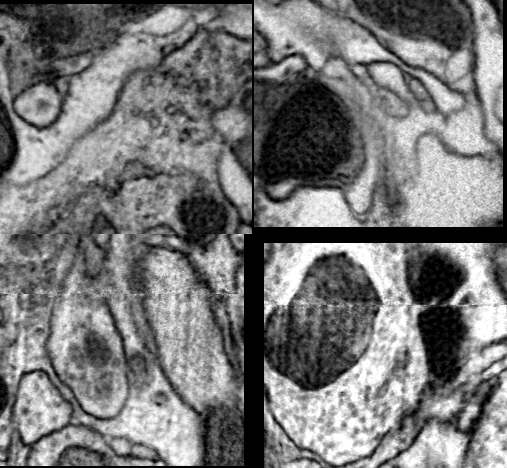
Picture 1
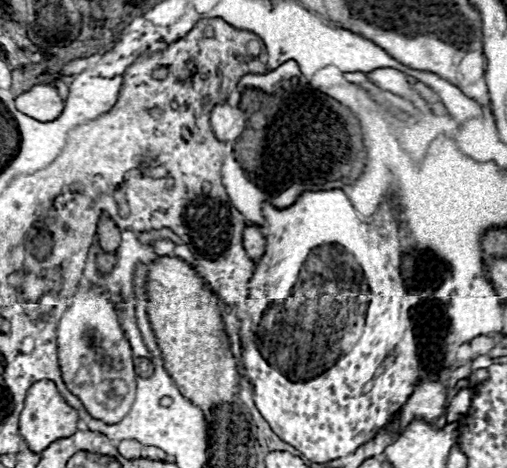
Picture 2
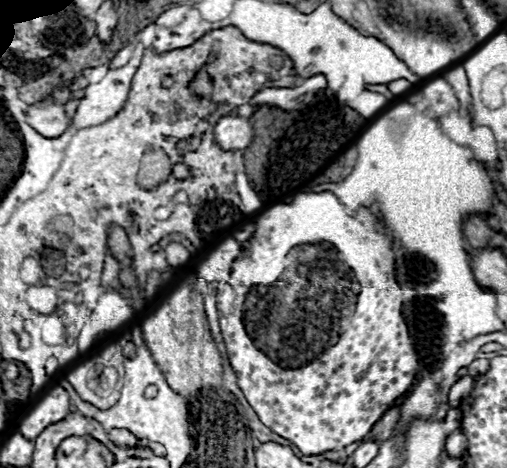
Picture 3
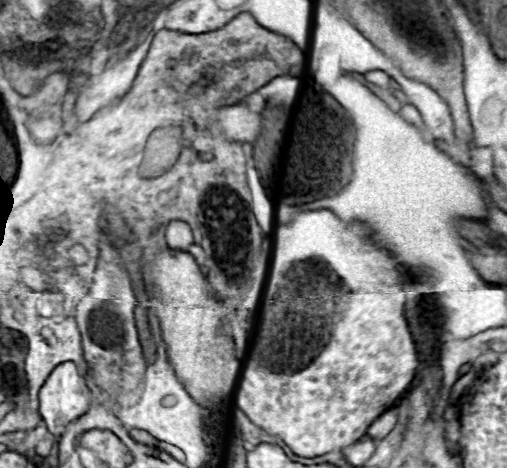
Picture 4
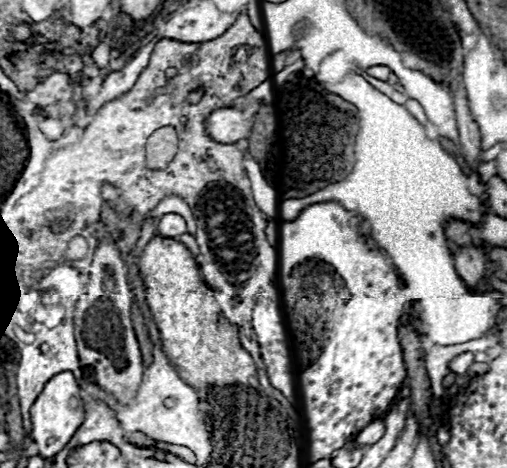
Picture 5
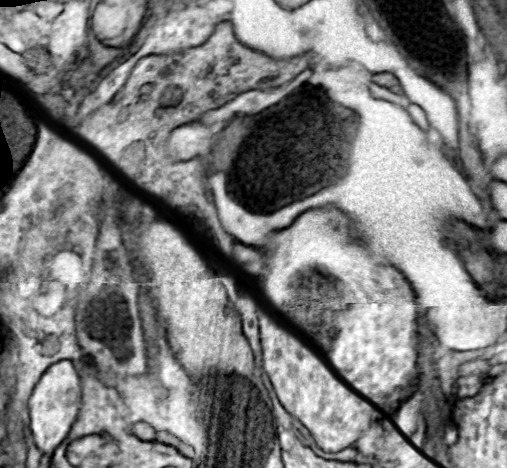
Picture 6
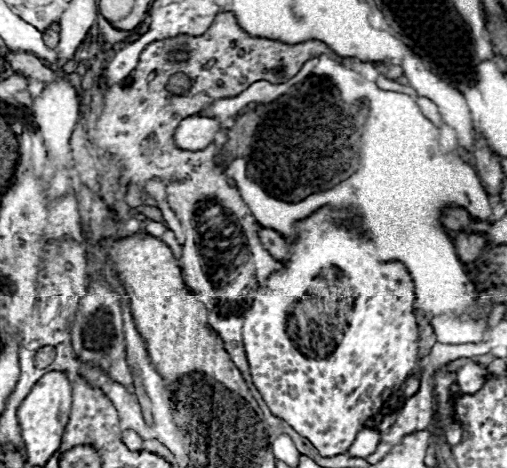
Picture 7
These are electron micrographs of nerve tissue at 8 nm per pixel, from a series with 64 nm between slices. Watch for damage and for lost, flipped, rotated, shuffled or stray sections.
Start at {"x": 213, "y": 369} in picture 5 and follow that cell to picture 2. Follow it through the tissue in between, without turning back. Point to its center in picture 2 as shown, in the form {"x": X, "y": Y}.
{"x": 183, "y": 313}

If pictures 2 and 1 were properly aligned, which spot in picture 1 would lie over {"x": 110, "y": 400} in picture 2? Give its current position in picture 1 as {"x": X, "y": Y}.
{"x": 102, "y": 395}

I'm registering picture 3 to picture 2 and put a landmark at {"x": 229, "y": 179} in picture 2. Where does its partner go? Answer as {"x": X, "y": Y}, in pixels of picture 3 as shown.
{"x": 239, "y": 188}

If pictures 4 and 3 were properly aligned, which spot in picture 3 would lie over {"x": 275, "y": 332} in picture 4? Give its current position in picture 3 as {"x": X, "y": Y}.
{"x": 285, "y": 317}

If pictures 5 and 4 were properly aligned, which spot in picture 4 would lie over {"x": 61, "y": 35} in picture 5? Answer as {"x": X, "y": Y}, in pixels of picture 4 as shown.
{"x": 59, "y": 31}

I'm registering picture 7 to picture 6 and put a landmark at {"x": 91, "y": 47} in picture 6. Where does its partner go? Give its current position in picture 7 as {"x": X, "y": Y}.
{"x": 100, "y": 25}

